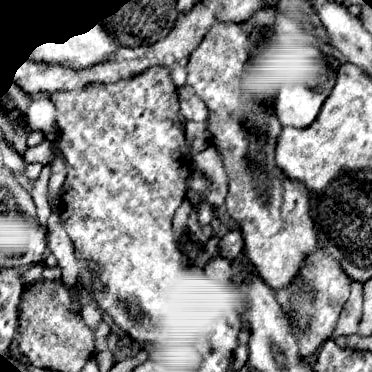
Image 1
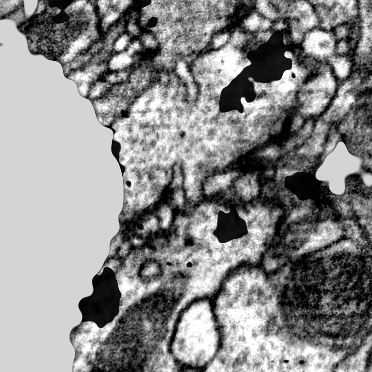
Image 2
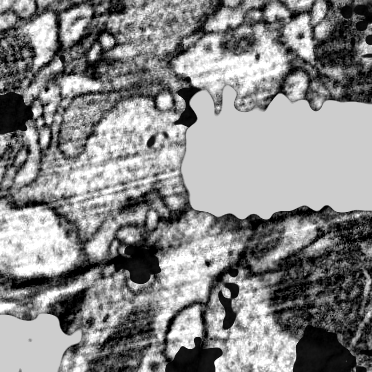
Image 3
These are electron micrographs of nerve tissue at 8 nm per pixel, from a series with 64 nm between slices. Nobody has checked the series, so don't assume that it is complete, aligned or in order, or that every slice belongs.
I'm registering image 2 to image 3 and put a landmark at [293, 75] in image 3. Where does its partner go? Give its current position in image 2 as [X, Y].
[320, 82]

